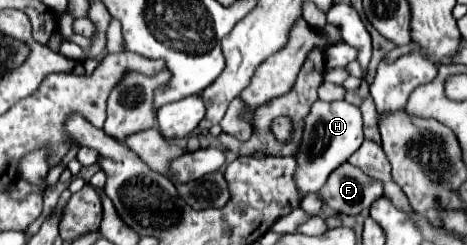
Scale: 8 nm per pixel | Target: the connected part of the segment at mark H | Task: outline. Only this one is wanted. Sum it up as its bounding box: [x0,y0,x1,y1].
[297,101,363,195]

